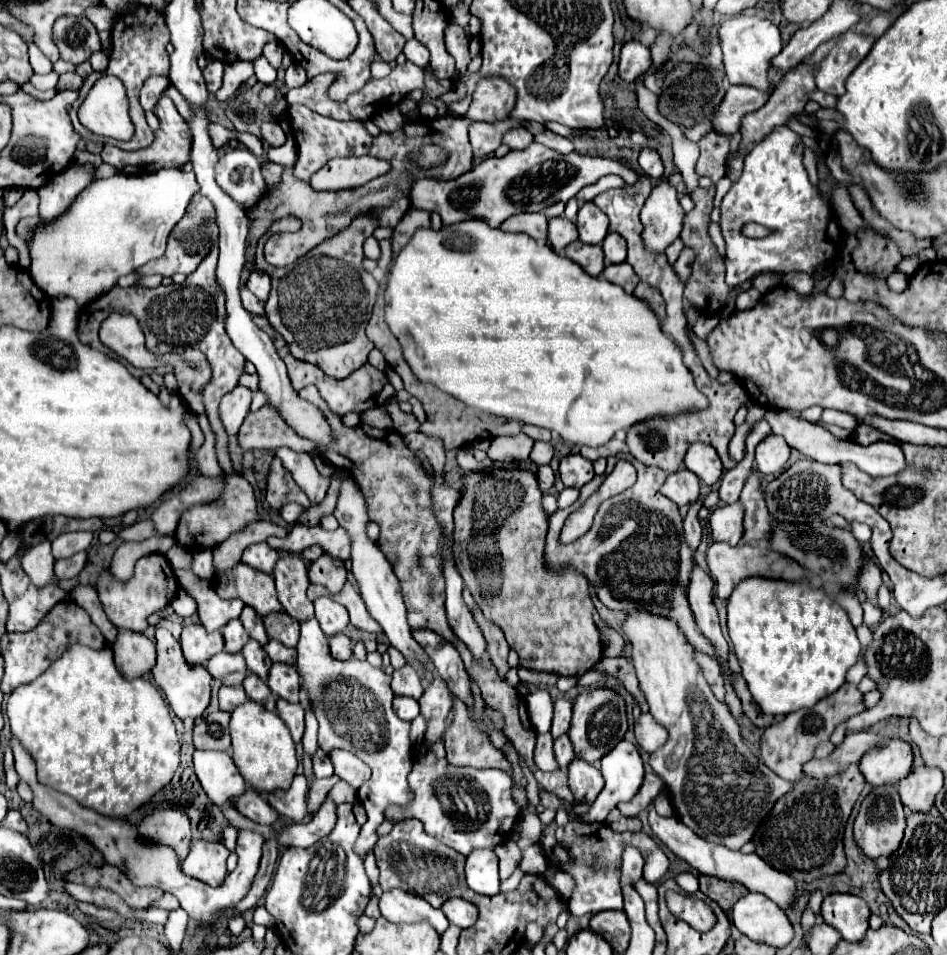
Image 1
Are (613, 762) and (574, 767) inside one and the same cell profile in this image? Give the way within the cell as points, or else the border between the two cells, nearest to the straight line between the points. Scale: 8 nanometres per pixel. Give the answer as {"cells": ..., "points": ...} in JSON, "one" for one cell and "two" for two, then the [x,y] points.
{"cells":"two","points":[[592,804],[596,800],[596,797],[600,794],[600,791],[602,791],[605,785],[605,779],[604,776],[601,774],[601,768],[599,765]]}

